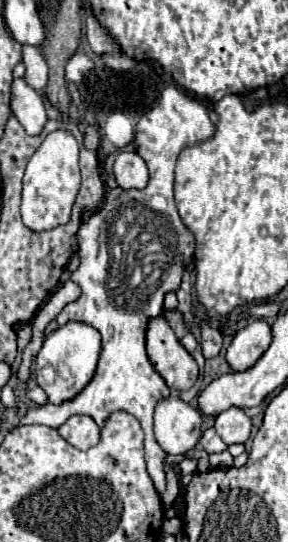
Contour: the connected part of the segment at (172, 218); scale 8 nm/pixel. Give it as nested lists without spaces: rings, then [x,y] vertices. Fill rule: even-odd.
[[[169,85],[161,93],[161,101],[141,117],[135,129],[135,143],[139,143],[139,155],[145,159],[149,167],[149,185],[141,191],[137,189],[113,189],[105,195],[105,201],[99,211],[91,213],[79,227],[77,239],[79,239],[79,257],[81,265],[77,271],[71,273],[71,279],[81,287],[81,297],[75,303],[69,303],[57,317],[61,325],[67,321],[79,321],[89,323],[93,329],[101,335],[101,355],[97,363],[97,371],[89,385],[73,399],[53,405],[45,403],[37,409],[29,409],[25,417],[21,417],[21,425],[45,425],[45,427],[61,427],[71,415],[89,415],[97,425],[103,425],[105,419],[113,411],[127,411],[137,417],[145,431],[145,457],[147,457],[147,473],[151,475],[155,489],[159,493],[165,493],[165,451],[159,447],[153,435],[153,409],[159,399],[169,395],[169,387],[161,379],[161,375],[153,369],[151,361],[145,353],[145,329],[147,321],[155,315],[163,313],[163,295],[167,291],[177,291],[181,285],[181,271],[185,263],[185,251],[183,247],[195,247],[195,235],[185,227],[181,221],[175,199],[173,199],[173,169],[177,155],[183,147],[195,145],[197,141],[203,141],[213,135],[213,123],[207,115],[207,105],[199,101],[197,97],[191,97],[187,91]],[[133,241],[139,241],[139,247],[133,249]]]

